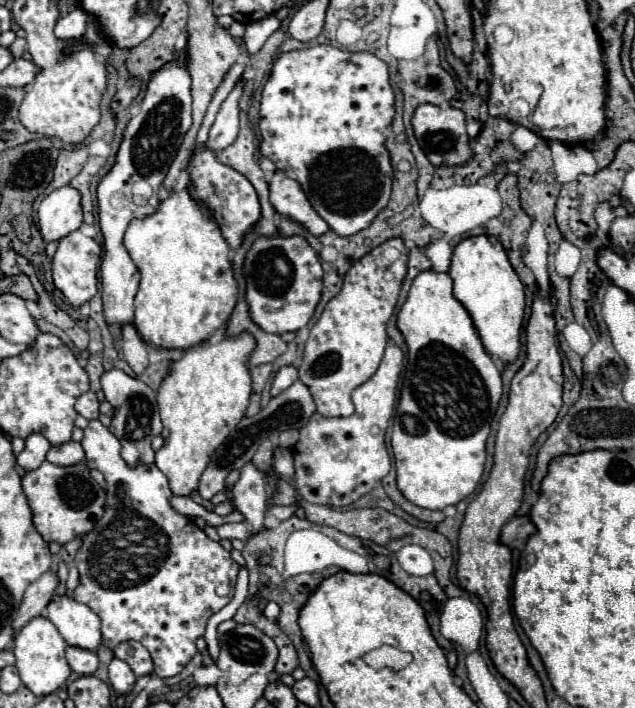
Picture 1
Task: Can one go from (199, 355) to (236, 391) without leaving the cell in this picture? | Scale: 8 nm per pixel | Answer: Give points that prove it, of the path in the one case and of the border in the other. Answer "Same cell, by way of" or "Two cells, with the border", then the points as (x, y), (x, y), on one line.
Same cell, by way of (214, 374)

